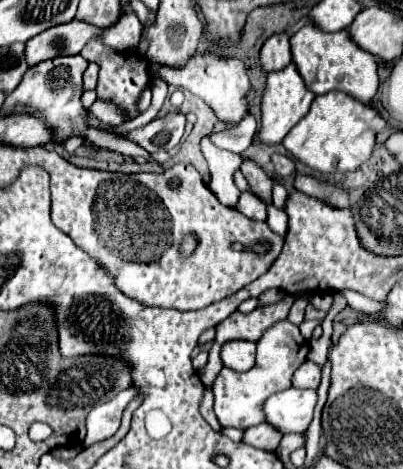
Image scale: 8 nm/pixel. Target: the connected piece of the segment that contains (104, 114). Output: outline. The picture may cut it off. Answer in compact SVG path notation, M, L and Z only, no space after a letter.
M94 101L94 105L90 107L90 111L104 123L108 125L120 125L120 123L126 123L126 115L122 113L122 109L118 109L114 103L110 101Z

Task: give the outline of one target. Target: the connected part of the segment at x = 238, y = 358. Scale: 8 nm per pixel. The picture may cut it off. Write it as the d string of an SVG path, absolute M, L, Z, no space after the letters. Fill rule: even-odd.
M228 341L222 345L222 361L234 371L248 371L254 367L256 343L252 341Z

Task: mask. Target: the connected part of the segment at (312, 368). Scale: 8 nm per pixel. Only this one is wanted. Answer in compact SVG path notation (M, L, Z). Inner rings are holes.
M306 361L306 363L294 373L292 385L294 385L294 387L300 387L300 389L318 389L320 377L322 377L320 373L322 373L322 367L320 367L318 363Z

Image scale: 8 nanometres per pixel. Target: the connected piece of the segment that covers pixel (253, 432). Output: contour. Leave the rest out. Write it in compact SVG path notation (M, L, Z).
M270 423L256 425L244 433L244 443L252 445L256 449L264 449L264 451L276 451L280 441L282 441L282 433L276 427L272 427Z

